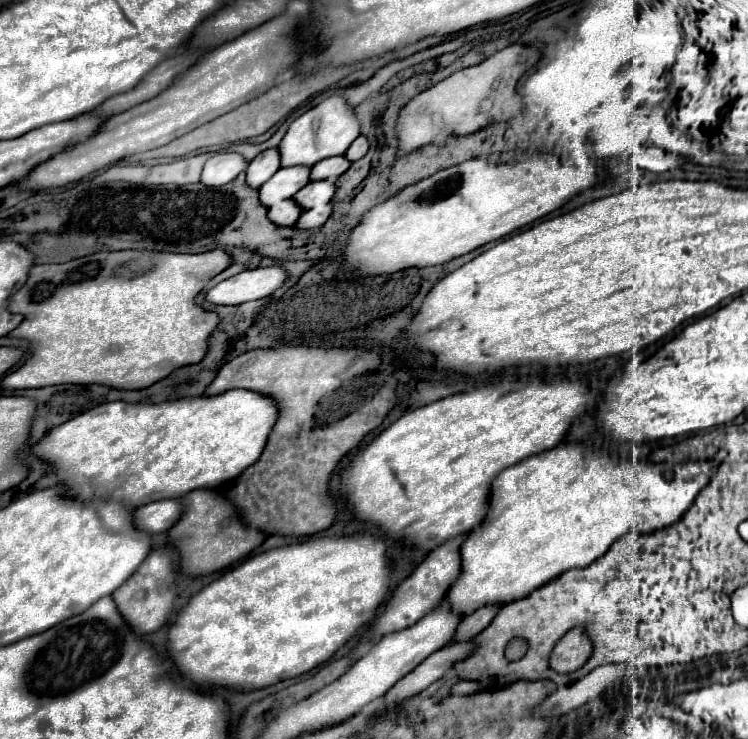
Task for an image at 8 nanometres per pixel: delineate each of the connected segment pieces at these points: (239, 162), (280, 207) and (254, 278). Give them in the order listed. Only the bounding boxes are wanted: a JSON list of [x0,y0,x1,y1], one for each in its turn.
[[201,153,247,187],[267,199,301,227],[205,265,287,305]]

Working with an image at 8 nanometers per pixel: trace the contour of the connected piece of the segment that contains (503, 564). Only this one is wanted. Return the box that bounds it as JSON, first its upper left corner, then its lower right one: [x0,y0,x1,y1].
[445,443,719,615]

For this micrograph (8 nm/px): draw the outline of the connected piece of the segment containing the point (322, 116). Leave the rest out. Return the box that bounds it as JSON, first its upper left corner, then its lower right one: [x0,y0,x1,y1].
[277,95,359,167]

